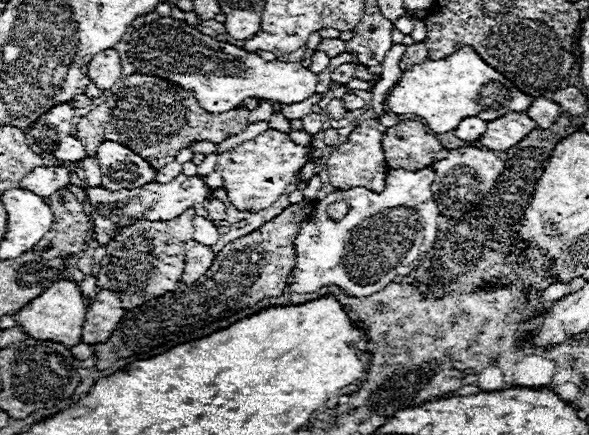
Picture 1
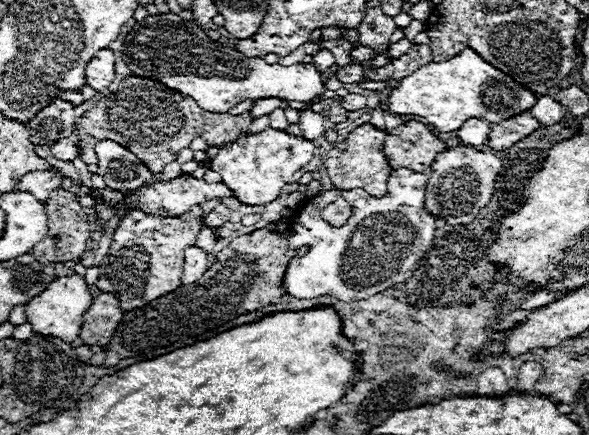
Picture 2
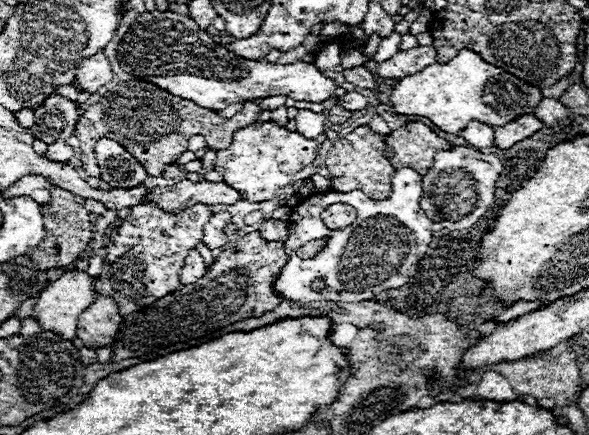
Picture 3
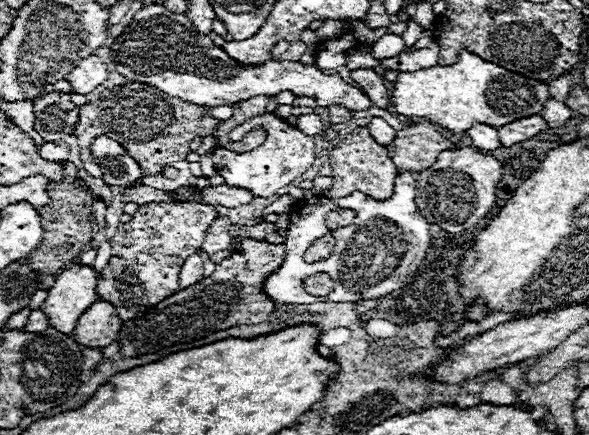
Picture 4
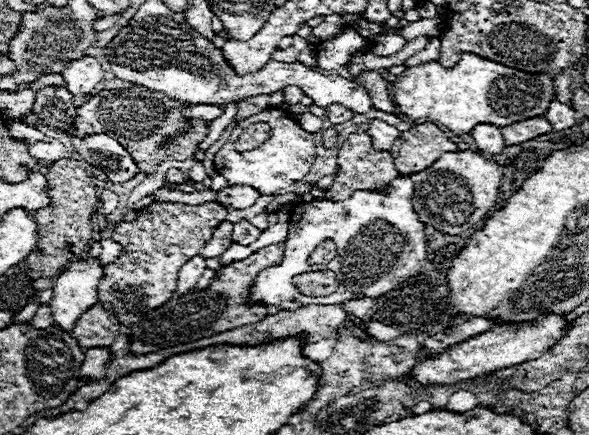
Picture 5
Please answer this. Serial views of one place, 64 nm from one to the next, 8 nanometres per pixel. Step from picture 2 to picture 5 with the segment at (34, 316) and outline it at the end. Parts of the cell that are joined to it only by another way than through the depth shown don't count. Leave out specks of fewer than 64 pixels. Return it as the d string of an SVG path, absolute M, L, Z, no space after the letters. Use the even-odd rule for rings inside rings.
M98 258L72 262L52 286L52 300L48 308L54 324L62 330L72 330L80 314L98 302L98 284L102 278L102 266Z

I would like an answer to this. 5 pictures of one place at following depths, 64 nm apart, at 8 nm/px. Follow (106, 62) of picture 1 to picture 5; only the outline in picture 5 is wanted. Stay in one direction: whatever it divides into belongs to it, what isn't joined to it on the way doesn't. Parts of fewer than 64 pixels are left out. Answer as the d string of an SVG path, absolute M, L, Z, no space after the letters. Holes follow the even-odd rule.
M84 56L76 62L70 62L62 76L66 80L68 92L74 96L86 96L104 78L104 70L96 58Z

